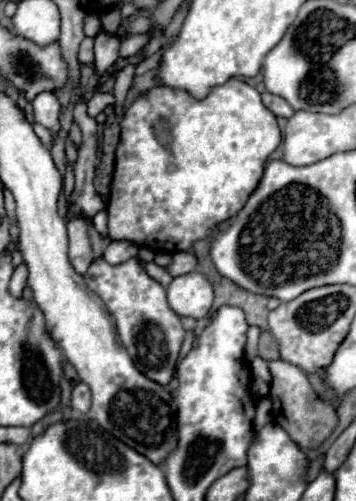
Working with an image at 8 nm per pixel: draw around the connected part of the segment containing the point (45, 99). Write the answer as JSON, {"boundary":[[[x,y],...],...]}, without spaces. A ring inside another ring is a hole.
{"boundary":[[[41,92],[35,100],[33,100],[33,118],[35,122],[39,122],[45,128],[59,128],[59,114],[61,114],[61,106],[55,98],[55,94],[51,92]]]}

